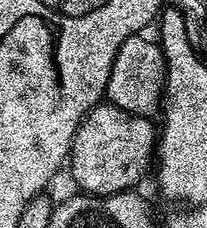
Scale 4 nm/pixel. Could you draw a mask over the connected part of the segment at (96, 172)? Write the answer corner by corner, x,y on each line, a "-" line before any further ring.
104,100
83,117
69,155
69,170
85,194
121,194
130,191
153,166
157,126
151,118
130,114

